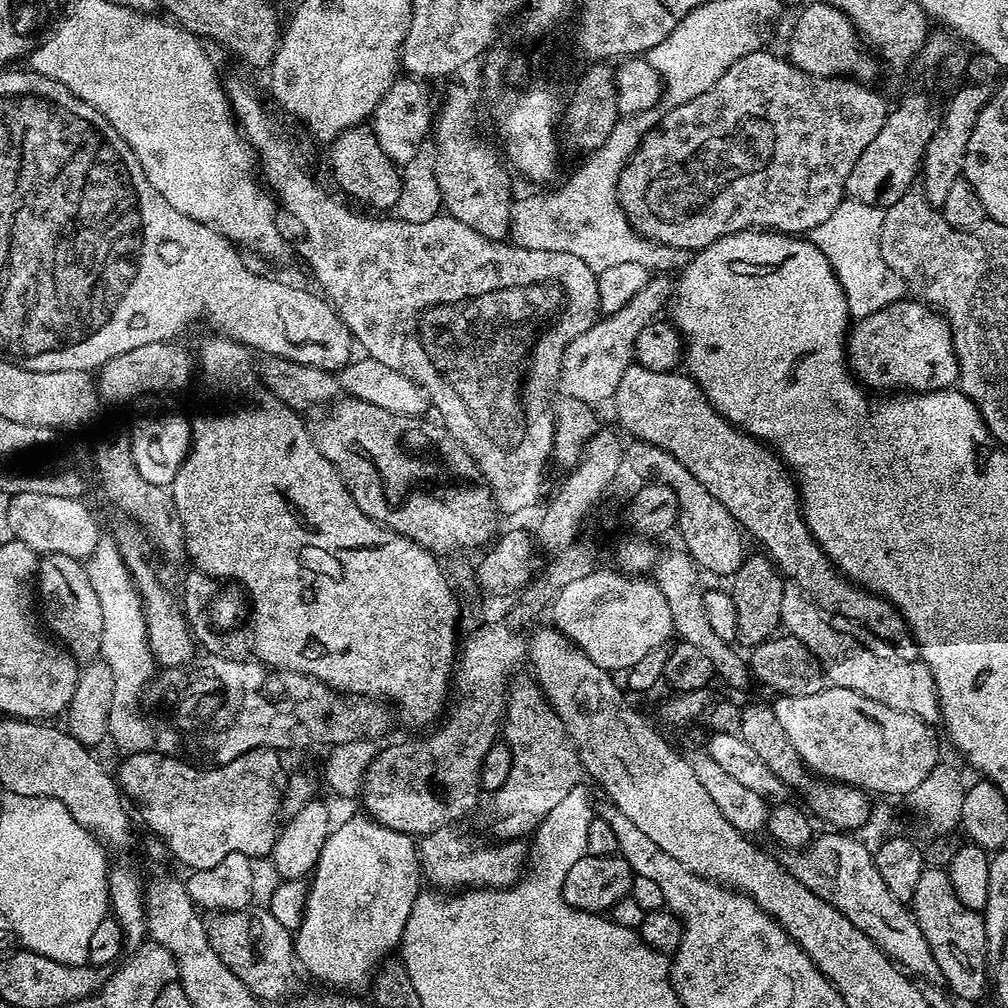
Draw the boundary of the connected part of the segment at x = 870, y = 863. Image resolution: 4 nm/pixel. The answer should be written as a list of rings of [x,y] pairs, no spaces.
[[[828,830],[825,833],[825,836],[817,835],[807,848],[789,851],[785,855],[788,857],[783,857],[782,860],[784,867],[790,874],[794,874],[794,878],[798,878],[798,882],[802,882],[802,886],[806,886],[806,890],[818,894],[818,898],[822,898],[827,904],[839,910],[843,916],[850,918],[853,926],[862,930],[862,934],[866,934],[866,938],[873,940],[886,953],[889,960],[899,965],[903,971],[913,977],[921,976],[922,979],[939,985],[942,977],[938,970],[938,962],[918,926],[915,915],[910,911],[909,905],[900,903],[887,889],[878,872],[878,866],[875,865],[873,849],[871,847],[868,849],[862,841],[855,840],[852,837],[855,835],[845,834],[840,830]]]

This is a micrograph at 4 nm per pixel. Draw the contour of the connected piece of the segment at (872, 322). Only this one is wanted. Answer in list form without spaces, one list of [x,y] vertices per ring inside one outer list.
[[[915,298],[895,300],[882,310],[874,310],[874,314],[859,317],[846,337],[846,355],[852,375],[868,390],[884,388],[880,390],[933,392],[953,387],[960,378],[951,326],[937,309]]]

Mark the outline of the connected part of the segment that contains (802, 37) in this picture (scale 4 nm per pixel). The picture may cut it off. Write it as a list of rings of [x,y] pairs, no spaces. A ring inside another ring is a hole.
[[[820,2],[808,4],[801,10],[788,40],[786,56],[796,68],[811,76],[843,76],[864,82],[872,72],[872,60],[867,51],[869,49],[862,43],[862,37],[848,13],[827,2]]]

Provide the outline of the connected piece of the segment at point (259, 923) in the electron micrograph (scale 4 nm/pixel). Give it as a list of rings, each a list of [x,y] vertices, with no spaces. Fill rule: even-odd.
[[[256,907],[209,915],[206,920],[208,937],[210,946],[214,946],[214,954],[238,974],[257,1000],[265,1005],[276,1004],[279,1000],[287,1001],[296,988],[298,964],[294,959],[294,936],[290,929],[278,922],[278,918],[274,918],[274,914],[268,912],[267,907]]]

